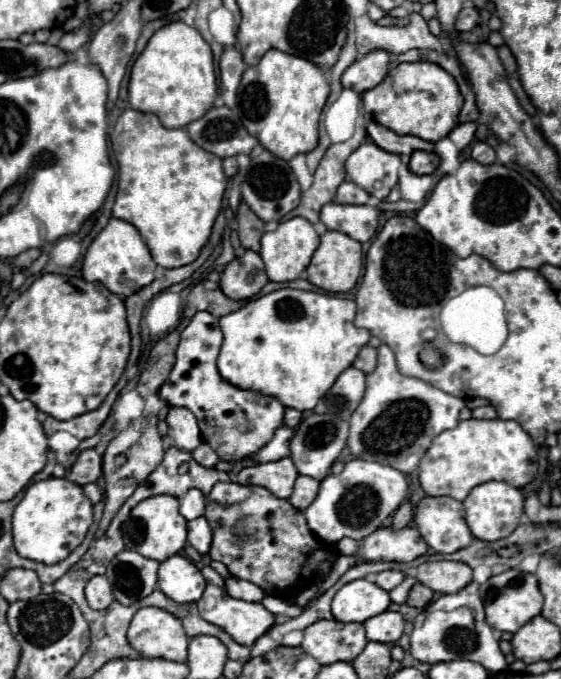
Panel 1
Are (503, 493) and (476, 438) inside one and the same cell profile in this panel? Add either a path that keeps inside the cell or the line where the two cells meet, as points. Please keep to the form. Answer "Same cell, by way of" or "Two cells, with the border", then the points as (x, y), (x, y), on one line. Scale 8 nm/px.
Two cells, with the border (462, 502), (476, 486), (486, 482), (502, 481), (507, 482), (510, 486), (514, 486), (514, 488), (521, 489)

